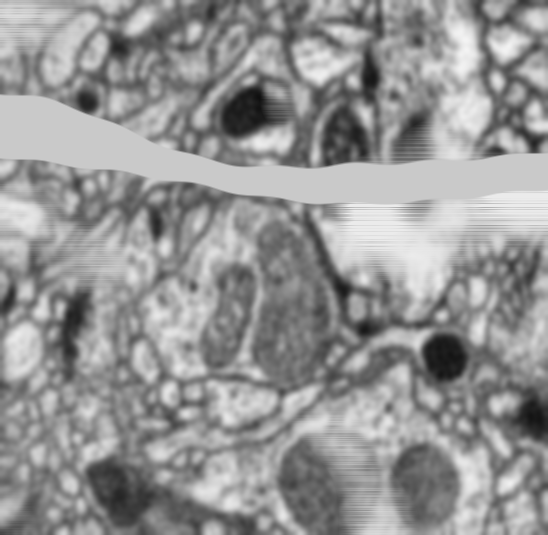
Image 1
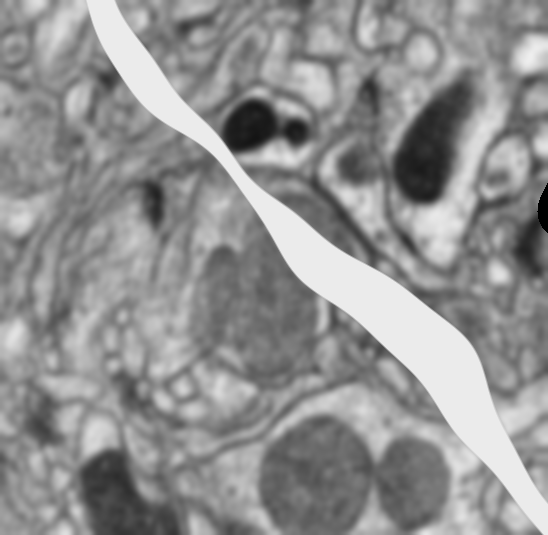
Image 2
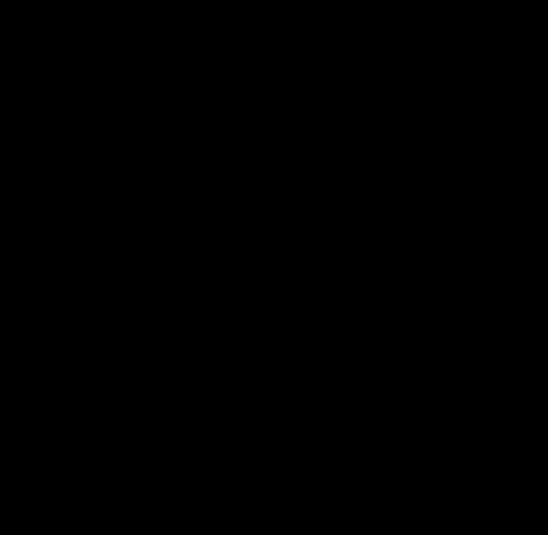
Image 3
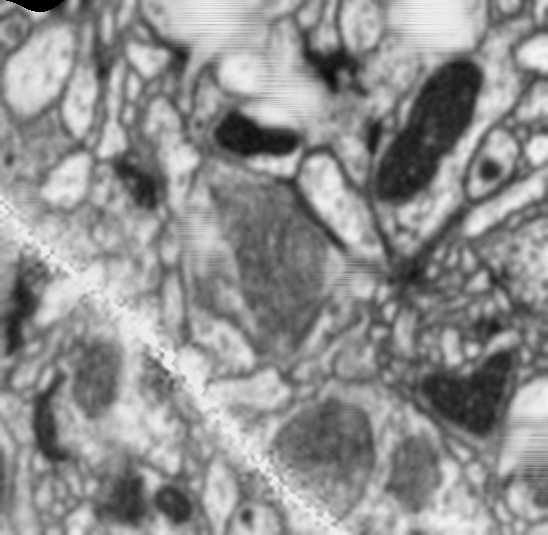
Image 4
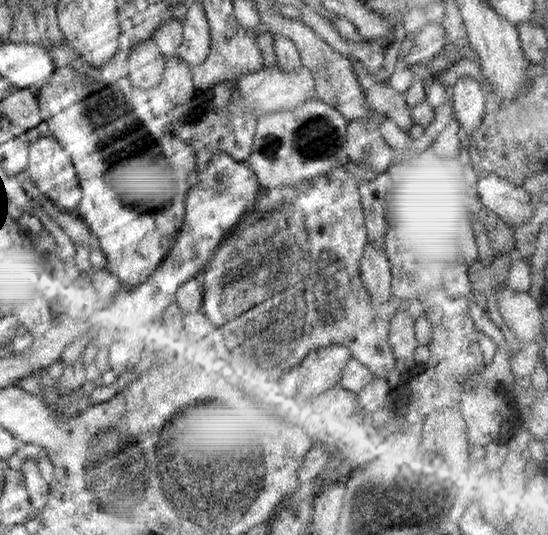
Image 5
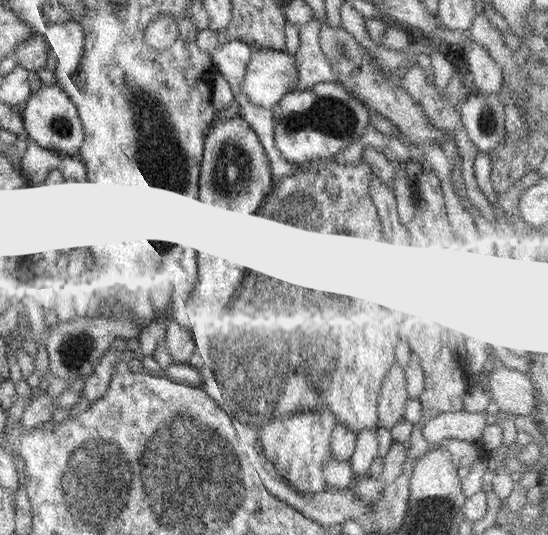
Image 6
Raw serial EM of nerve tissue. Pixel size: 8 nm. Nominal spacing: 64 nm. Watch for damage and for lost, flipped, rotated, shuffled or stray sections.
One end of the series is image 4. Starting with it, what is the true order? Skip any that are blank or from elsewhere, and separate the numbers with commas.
4, 5, 2, 6, 1

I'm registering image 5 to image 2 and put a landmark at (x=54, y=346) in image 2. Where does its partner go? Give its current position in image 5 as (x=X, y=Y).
(x=483, y=335)

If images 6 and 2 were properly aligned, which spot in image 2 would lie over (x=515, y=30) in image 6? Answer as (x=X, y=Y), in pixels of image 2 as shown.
(x=51, y=55)

